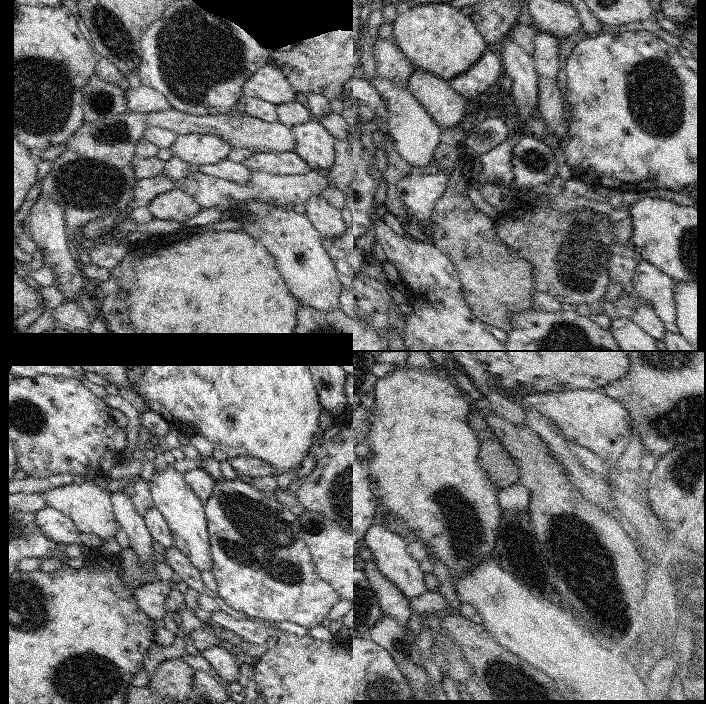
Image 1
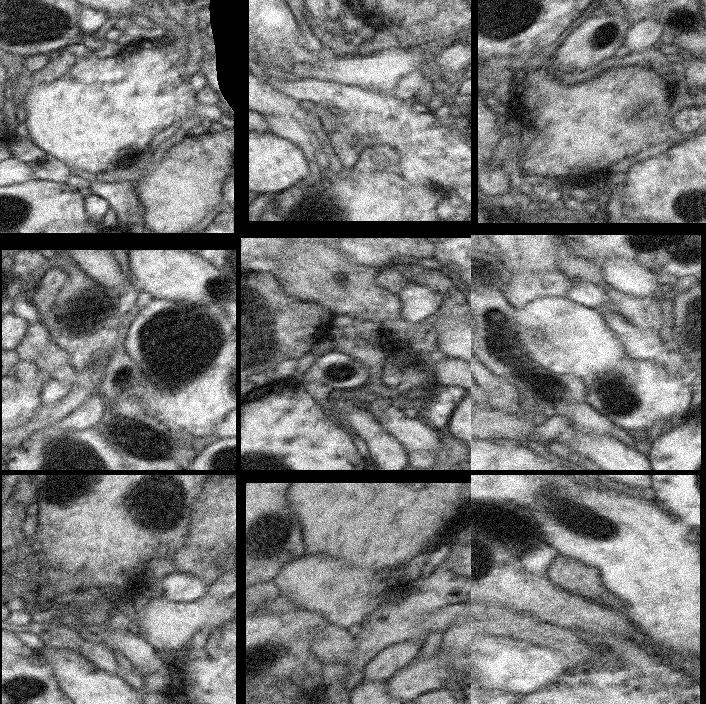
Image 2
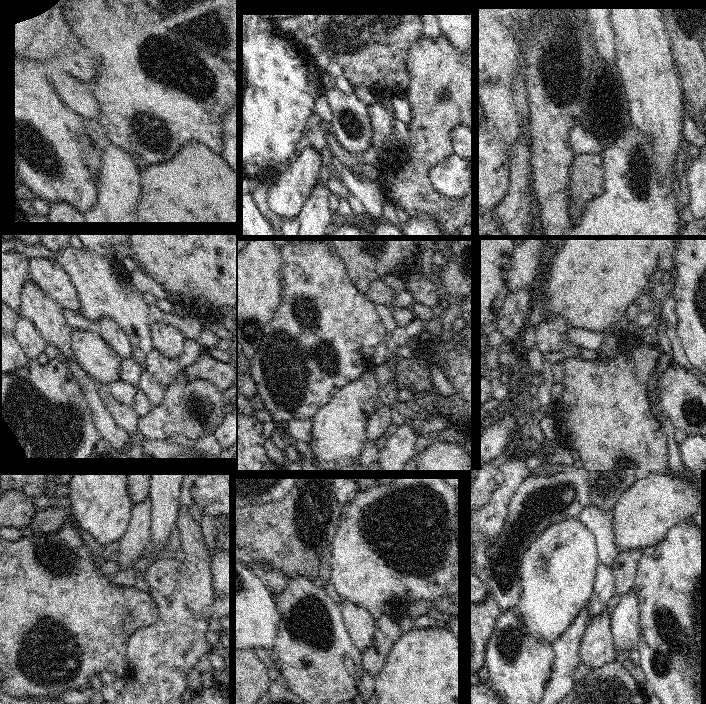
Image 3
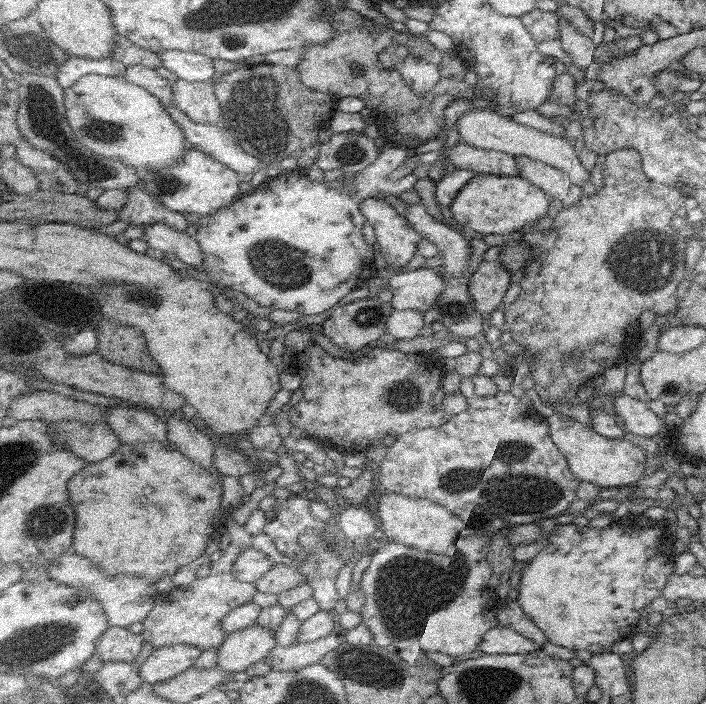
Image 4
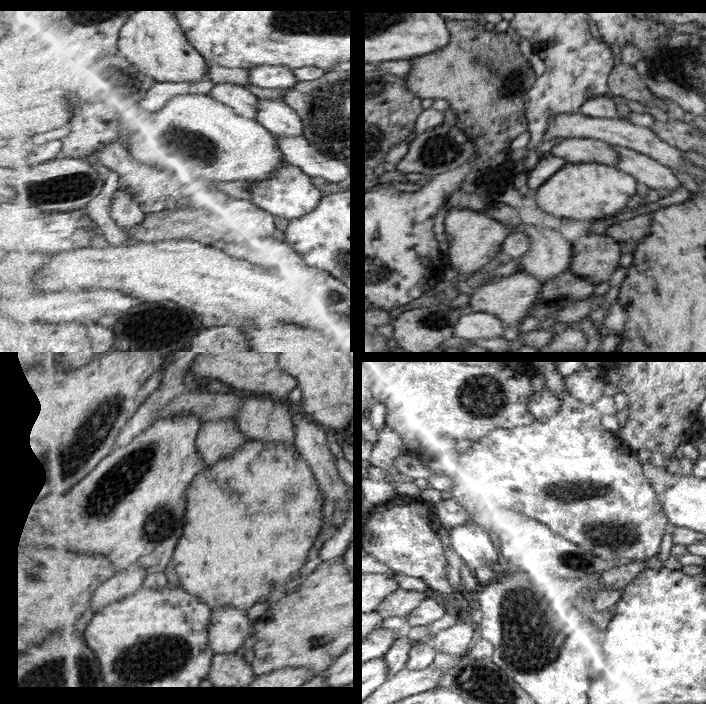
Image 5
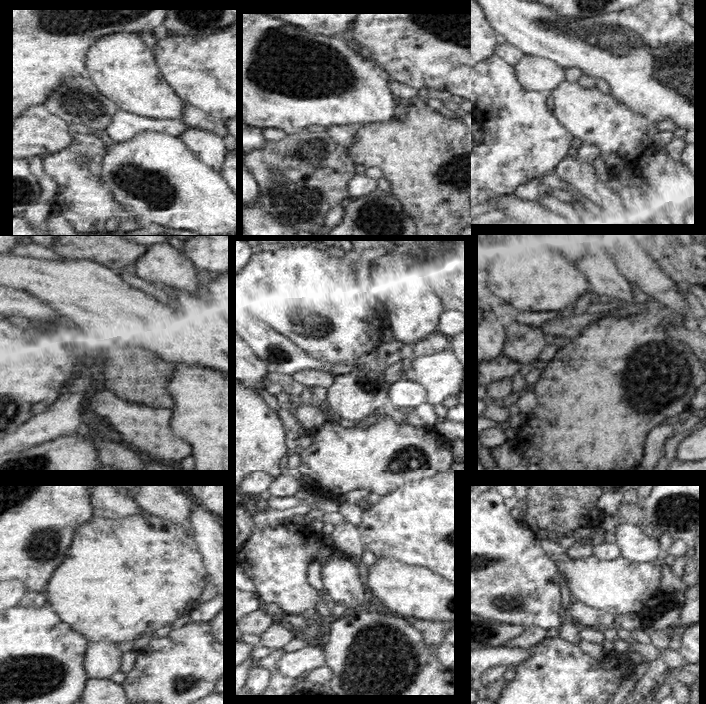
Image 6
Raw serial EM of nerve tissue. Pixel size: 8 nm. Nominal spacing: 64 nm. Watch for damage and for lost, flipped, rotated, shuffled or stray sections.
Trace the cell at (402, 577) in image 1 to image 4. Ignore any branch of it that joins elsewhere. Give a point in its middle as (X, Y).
(173, 243)

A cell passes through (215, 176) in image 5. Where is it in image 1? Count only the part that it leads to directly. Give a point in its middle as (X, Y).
(371, 693)

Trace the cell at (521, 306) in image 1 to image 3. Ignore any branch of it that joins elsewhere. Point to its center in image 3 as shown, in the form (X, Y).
(443, 83)

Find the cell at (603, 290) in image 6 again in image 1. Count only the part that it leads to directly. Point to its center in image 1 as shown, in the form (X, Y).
(389, 64)

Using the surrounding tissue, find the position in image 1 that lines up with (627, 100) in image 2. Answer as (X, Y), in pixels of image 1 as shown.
(289, 681)

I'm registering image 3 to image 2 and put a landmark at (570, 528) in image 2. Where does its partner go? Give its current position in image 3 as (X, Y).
(629, 159)

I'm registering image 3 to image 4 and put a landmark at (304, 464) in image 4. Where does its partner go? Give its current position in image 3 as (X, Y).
(531, 384)

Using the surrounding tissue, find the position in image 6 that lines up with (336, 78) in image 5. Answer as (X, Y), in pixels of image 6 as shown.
(294, 139)

